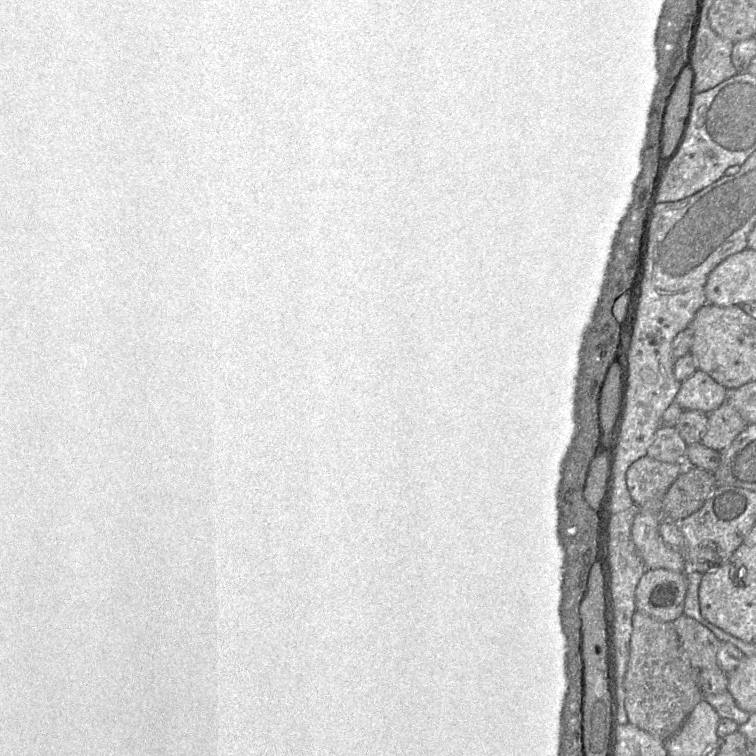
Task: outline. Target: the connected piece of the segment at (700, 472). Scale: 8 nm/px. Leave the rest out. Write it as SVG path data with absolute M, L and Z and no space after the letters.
M684 462L684 470L661 500L664 519L679 522L698 511L717 485L715 473Z

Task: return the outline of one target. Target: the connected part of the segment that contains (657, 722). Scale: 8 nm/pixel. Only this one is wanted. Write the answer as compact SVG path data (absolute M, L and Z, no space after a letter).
M636 610L632 625L630 657L625 676L626 712L630 723L665 742L680 730L695 706L704 699L698 682L698 671L687 658L673 622L661 621Z

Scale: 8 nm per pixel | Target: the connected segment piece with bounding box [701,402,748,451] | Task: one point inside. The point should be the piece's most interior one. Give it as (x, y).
(724, 424)

